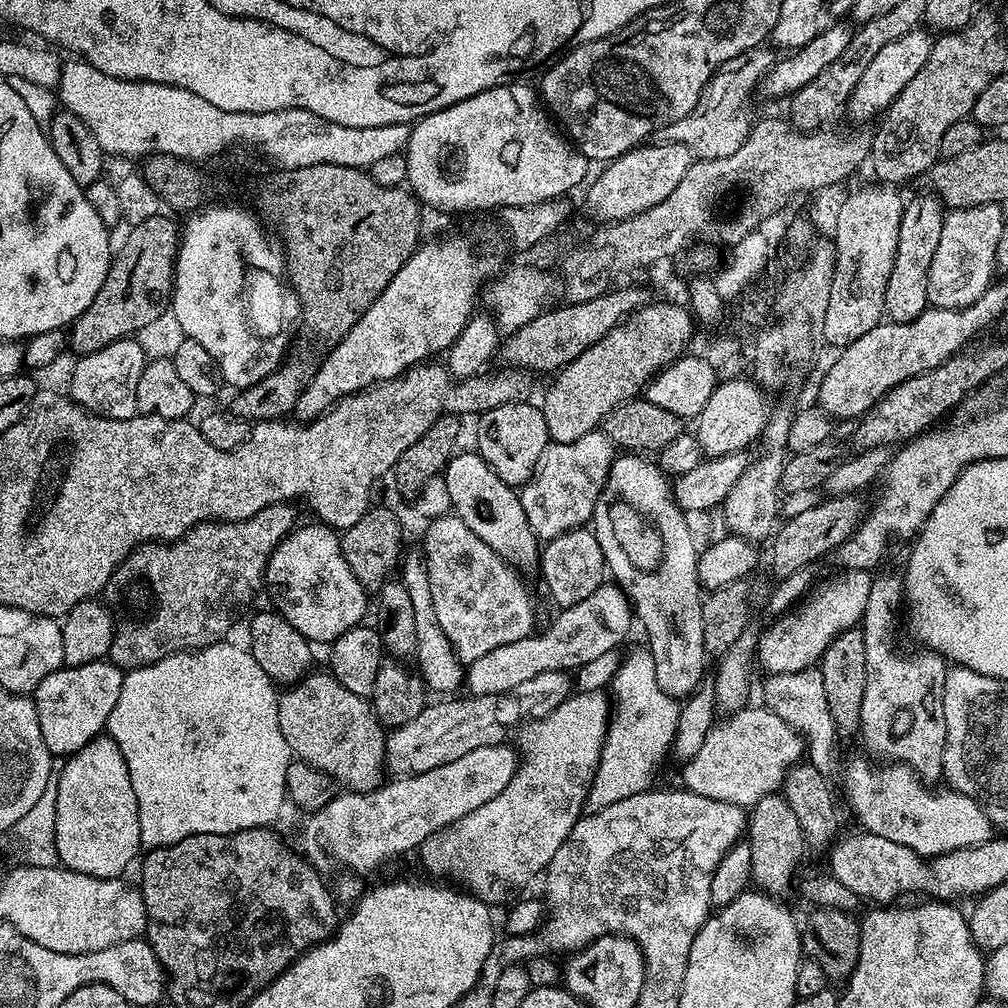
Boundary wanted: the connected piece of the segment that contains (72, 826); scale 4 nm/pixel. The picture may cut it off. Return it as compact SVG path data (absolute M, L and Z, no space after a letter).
M101 734L95 739L89 741L88 744L82 746L77 752L73 752L71 756L63 761L64 769L59 769L57 778L57 806L56 806L56 850L58 861L63 867L68 868L71 872L78 874L86 874L94 878L106 878L107 880L114 880L123 877L124 871L128 868L128 863L139 857L142 852L142 845L140 842L140 823L138 822L138 802L134 798L134 790L130 782L130 774L128 767L124 761L124 756L118 750L118 746L107 735Z

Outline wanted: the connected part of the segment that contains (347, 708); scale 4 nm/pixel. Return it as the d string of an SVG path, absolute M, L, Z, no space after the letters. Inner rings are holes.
M313 671L303 680L285 687L279 693L276 705L282 738L286 738L288 751L297 761L324 772L341 789L349 792L372 792L380 787L382 783L380 775L385 775L386 772L385 729L377 720L371 703L365 697L346 690L346 686L342 686L342 682L338 682L335 676L324 672Z

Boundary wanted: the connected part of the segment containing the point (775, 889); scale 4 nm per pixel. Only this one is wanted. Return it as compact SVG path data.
M783 794L764 796L754 805L746 820L746 840L752 845L752 878L755 887L777 898L783 897L783 892L791 888L793 891L798 876L796 867L806 853L806 845L802 826L798 826L798 818L794 818L794 810L790 810Z

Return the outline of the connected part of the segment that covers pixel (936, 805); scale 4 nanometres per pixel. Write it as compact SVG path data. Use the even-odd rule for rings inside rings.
M863 755L860 756L849 762L844 772L844 788L848 804L852 807L853 814L860 819L859 827L863 831L873 832L875 836L890 838L890 842L898 842L902 846L913 848L918 855L925 858L935 858L943 852L969 848L972 844L984 844L987 840L993 839L994 825L973 797L961 796L955 790L949 791L949 796L935 796L924 789L927 788L925 781L904 764L889 763L887 766L876 766L880 768L871 768L867 764L869 761Z

